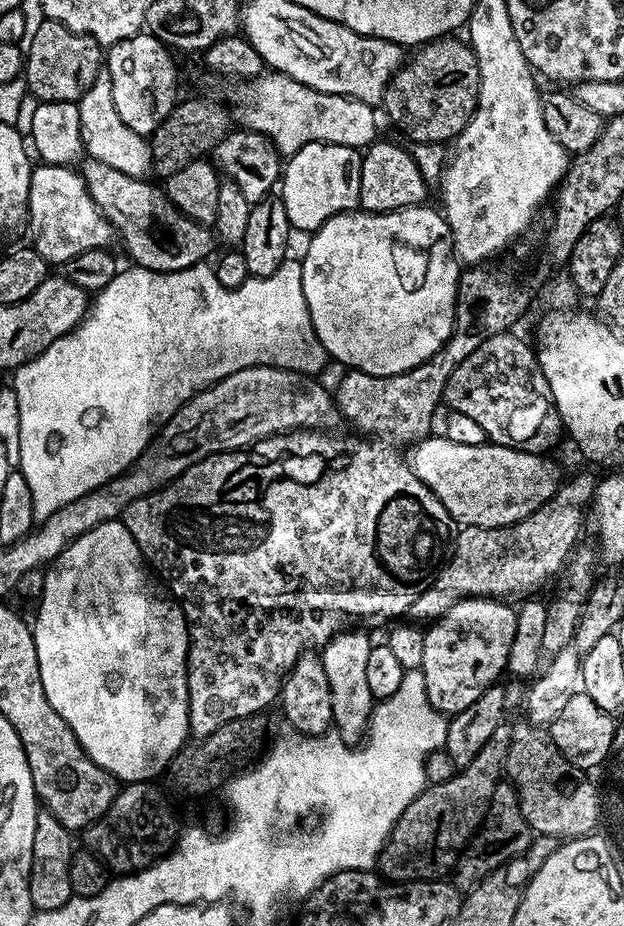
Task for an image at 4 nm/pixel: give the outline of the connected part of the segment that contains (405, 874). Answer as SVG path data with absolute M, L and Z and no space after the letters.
M501 722L490 734L490 738L474 754L474 762L459 769L448 781L428 784L406 806L392 828L378 857L378 872L392 882L401 880L434 880L445 875L444 871L455 865L468 841L476 835L477 828L484 822L488 804L497 784L501 783L505 771L504 759L512 741L512 729Z

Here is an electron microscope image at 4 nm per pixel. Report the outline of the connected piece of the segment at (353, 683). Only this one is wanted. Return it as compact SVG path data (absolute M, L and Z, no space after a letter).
M348 631L337 632L323 645L319 658L330 682L332 724L335 731L340 733L341 740L356 742L367 733L368 719L372 716L374 707L374 697L370 694L370 685L366 683L366 661L370 658L370 650L374 644L373 641L368 641L366 633Z

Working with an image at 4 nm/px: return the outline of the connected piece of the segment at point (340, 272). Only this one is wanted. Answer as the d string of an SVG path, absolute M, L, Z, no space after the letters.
M428 207L399 208L393 212L365 212L363 210L339 212L337 216L329 218L322 227L307 237L308 249L305 250L300 260L302 294L306 294L306 306L318 342L322 342L325 352L333 361L337 360L338 363L345 364L343 366L345 369L375 376L402 374L418 366L424 360L429 360L452 337L456 322L456 284L460 281L462 268L454 255L452 233L448 231L448 223L444 221L443 215L437 209L436 213L434 209Z

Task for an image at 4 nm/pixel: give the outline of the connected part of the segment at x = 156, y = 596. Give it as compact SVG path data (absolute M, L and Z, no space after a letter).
M119 519L108 520L104 524L100 524L96 528L90 530L77 537L72 544L68 545L60 556L51 561L50 567L43 573L42 587L38 597L38 603L40 603L40 609L36 612L36 624L31 625L32 637L34 638L34 646L38 650L38 670L42 674L42 690L46 690L46 698L50 702L50 706L54 706L54 710L58 710L58 714L66 722L66 726L70 726L70 730L74 730L74 734L78 738L78 742L86 750L86 754L91 760L98 766L102 766L107 772L111 772L120 782L148 782L156 776L165 771L168 767L168 763L176 756L176 751L184 747L186 741L189 739L190 733L188 731L188 630L190 622L184 617L184 610L179 600L173 598L170 595L169 589L164 588L151 576L153 573L150 571L149 565L146 563L144 555L140 553L140 547L138 542L134 542L134 538L130 534L130 530L126 530L126 526Z

